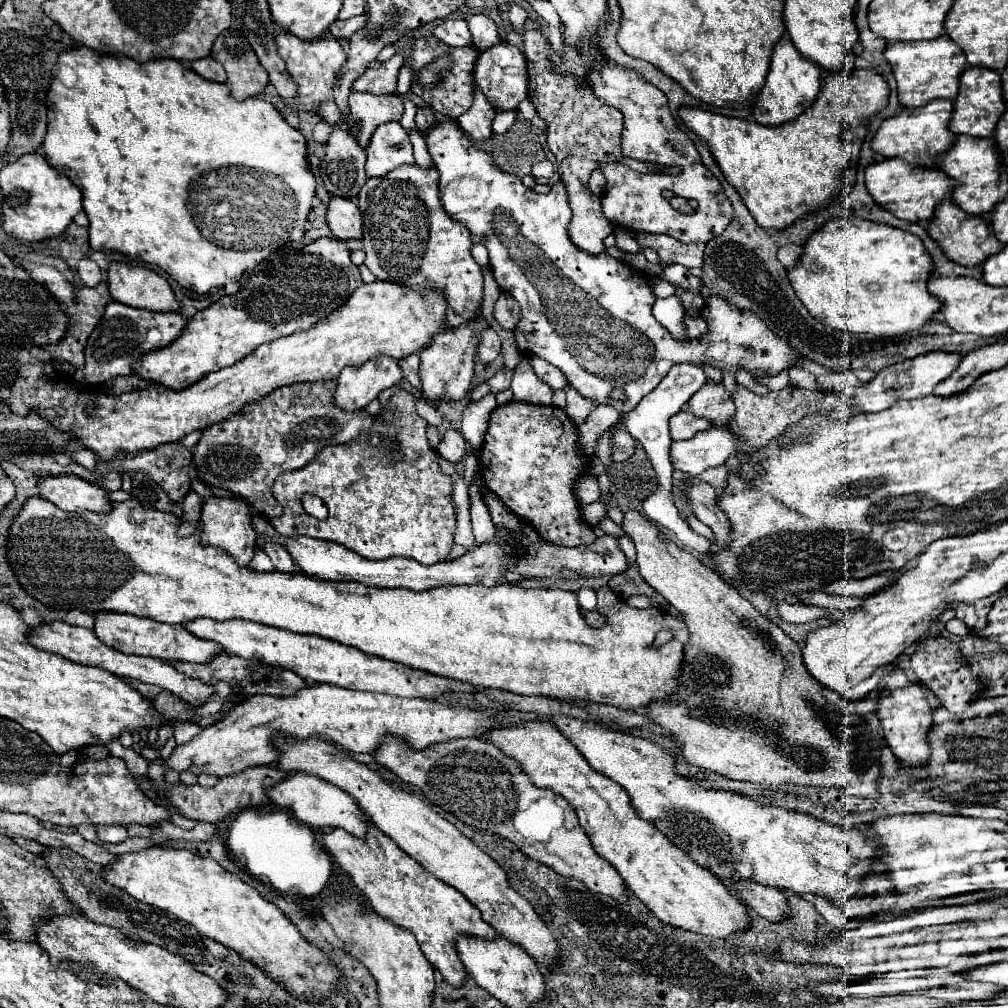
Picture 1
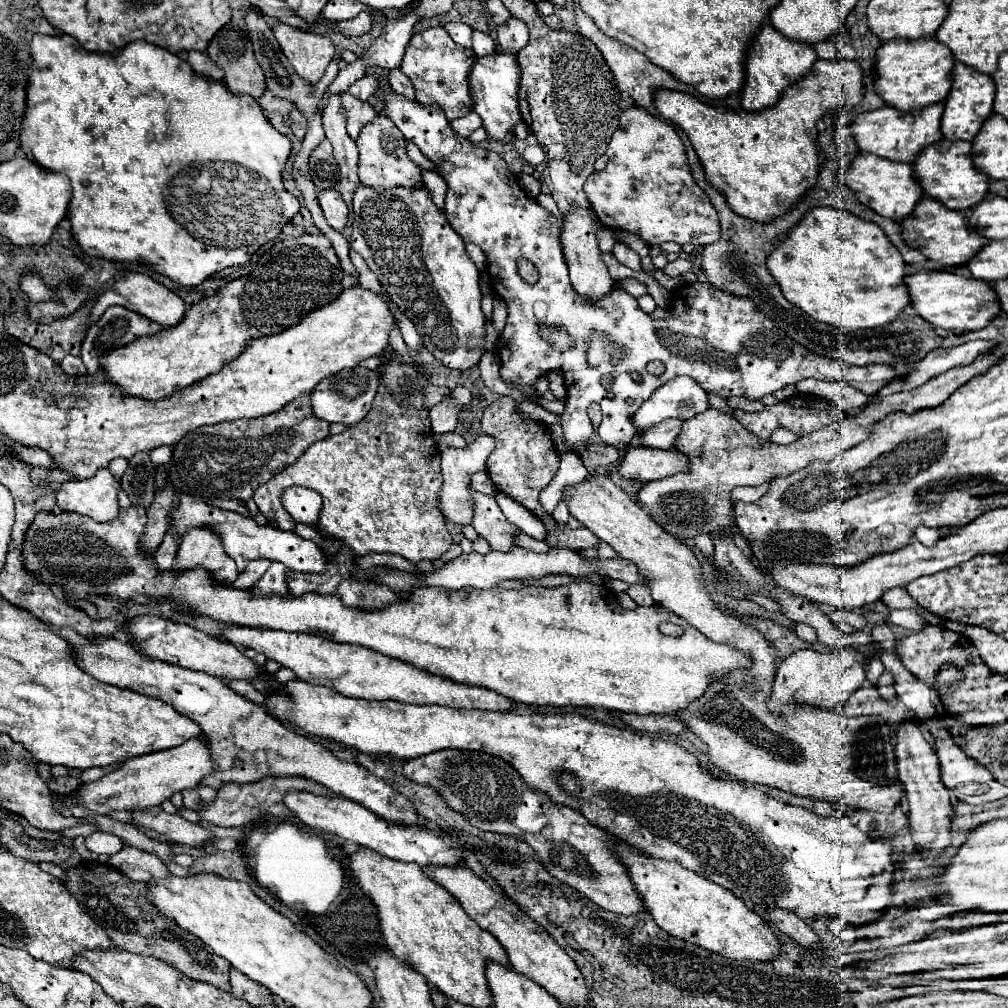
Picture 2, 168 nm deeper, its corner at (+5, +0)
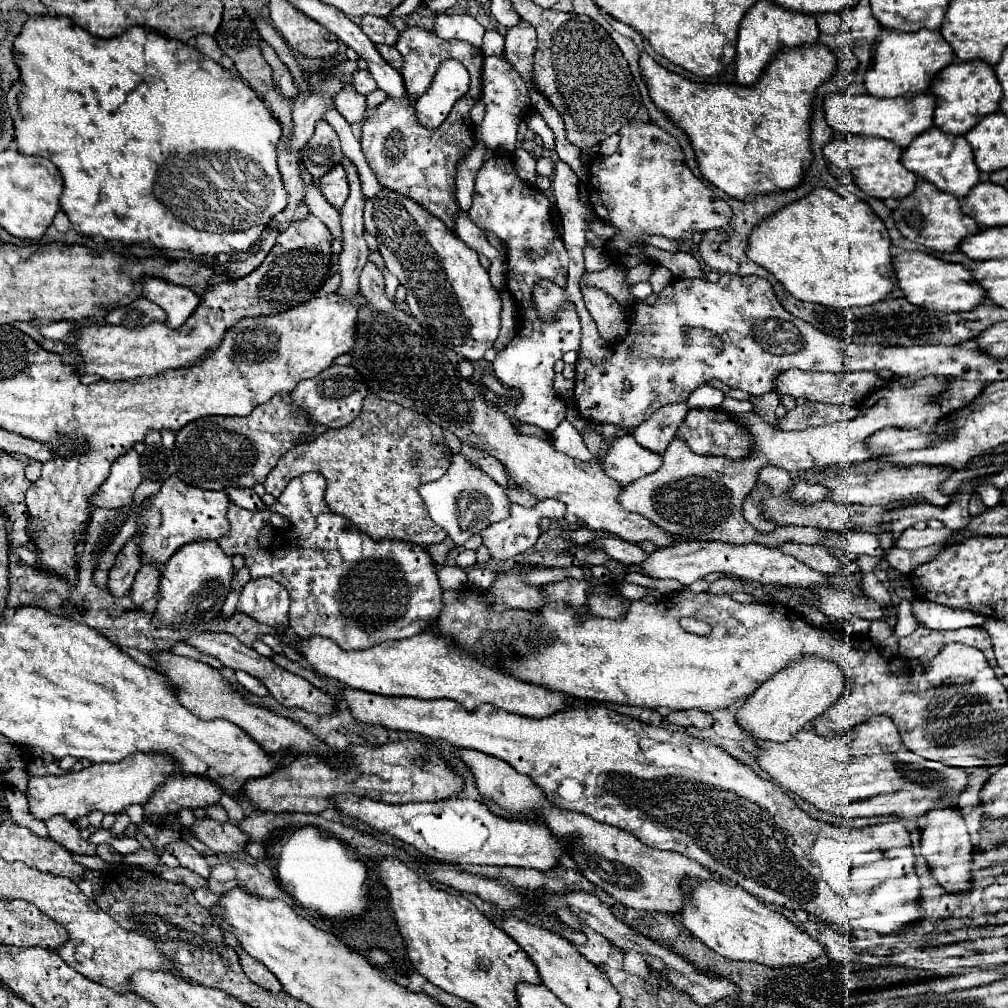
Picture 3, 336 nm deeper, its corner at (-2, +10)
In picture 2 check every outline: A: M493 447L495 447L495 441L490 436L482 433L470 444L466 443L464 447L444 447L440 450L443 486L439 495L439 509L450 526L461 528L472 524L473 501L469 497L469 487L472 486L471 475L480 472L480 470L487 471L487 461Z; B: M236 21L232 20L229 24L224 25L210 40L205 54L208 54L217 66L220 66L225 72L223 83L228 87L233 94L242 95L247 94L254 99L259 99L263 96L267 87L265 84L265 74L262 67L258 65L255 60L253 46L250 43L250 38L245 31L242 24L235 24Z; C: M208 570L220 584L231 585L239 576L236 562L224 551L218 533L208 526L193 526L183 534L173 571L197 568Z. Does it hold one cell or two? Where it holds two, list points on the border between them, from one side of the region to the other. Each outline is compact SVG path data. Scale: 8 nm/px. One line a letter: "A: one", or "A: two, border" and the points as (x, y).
A: one
B: one
C: one

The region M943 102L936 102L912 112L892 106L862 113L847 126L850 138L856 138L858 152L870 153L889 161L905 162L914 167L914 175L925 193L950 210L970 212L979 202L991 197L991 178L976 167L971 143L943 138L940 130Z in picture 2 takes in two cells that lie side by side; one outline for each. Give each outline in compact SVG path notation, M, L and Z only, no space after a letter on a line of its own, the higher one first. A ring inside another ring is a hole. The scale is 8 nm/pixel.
M936 102L912 112L903 112L892 106L880 107L872 112L862 113L847 126L850 138L856 138L858 152L870 153L889 161L905 162L912 165L933 142L943 138L940 130L941 115L944 113L943 102Z
M942 138L933 142L912 163L914 175L922 184L925 193L950 210L970 212L979 202L991 197L991 178L976 167L971 143Z

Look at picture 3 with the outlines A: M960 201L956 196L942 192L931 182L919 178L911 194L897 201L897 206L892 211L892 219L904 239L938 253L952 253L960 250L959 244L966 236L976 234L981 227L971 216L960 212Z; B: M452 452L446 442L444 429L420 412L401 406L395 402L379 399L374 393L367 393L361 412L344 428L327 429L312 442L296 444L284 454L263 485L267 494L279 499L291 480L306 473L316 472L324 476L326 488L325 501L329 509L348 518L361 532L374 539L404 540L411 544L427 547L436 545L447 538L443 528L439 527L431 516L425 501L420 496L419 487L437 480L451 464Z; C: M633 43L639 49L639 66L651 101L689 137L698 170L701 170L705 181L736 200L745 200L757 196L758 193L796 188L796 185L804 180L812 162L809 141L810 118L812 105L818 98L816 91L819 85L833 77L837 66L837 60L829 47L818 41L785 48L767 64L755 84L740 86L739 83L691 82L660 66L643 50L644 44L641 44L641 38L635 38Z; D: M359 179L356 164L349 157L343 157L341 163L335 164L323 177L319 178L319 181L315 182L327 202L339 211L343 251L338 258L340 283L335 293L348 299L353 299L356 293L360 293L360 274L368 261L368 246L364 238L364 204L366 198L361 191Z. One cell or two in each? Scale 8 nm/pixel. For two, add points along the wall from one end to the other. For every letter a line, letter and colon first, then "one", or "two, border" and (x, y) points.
A: one
B: one
C: one
D: two, border (342, 162), (346, 172), (349, 191), (346, 199), (338, 209)

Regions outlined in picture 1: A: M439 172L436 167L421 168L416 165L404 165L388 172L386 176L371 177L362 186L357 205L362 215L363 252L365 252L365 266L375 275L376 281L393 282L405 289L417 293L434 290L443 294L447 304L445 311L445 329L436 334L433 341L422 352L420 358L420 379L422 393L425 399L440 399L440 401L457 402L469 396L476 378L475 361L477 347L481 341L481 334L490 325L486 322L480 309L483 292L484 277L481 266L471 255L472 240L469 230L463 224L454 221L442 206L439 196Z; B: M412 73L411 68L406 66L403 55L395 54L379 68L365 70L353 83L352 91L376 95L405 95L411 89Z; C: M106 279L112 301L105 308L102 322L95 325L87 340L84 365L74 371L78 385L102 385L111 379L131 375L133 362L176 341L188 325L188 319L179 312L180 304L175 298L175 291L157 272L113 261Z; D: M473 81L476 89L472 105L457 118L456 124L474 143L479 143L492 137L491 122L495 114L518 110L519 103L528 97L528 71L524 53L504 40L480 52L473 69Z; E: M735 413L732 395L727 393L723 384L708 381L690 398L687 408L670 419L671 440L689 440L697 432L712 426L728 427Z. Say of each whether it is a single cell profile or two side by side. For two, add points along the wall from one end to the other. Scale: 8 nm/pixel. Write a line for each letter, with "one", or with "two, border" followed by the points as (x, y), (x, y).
A: two, border (480, 314), (455, 328), (445, 329)
B: two, border (404, 62), (398, 69), (395, 86), (396, 92)
C: two, border (112, 300), (153, 311), (178, 311)
D: two, border (476, 89), (480, 90), (488, 103), (497, 112)
E: two, border (686, 408), (697, 417), (703, 417), (712, 425)

